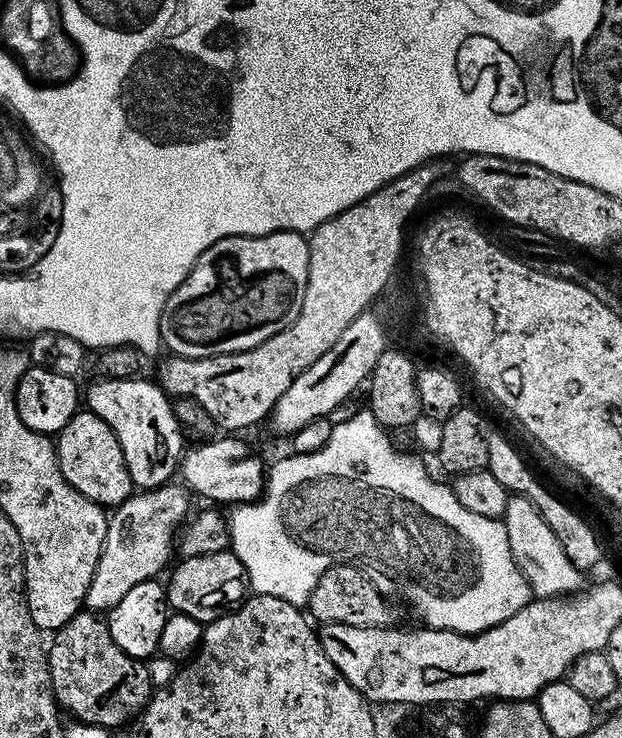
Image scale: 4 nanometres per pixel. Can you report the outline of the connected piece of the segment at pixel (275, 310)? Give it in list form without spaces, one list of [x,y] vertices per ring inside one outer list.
[[[271,232],[265,236],[227,236],[218,242],[214,242],[196,260],[196,265],[190,270],[190,274],[170,294],[166,306],[160,315],[160,338],[165,349],[169,353],[184,356],[188,360],[201,360],[207,356],[221,356],[222,354],[234,354],[242,350],[256,348],[266,338],[286,330],[296,321],[298,314],[302,310],[302,298],[308,285],[308,240],[298,232]]]

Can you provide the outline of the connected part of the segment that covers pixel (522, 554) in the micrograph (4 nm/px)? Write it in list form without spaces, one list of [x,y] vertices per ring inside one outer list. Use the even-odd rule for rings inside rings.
[[[513,495],[508,501],[503,517],[504,529],[510,542],[510,550],[520,572],[528,580],[533,593],[540,598],[565,598],[581,591],[581,569],[575,568],[566,558],[554,530],[546,526],[540,512],[524,496]]]

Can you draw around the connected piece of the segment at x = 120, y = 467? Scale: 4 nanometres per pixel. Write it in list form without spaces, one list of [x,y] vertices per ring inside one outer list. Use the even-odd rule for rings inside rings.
[[[77,410],[74,418],[70,418],[68,425],[55,437],[54,443],[56,460],[66,482],[70,482],[70,486],[74,486],[74,490],[86,498],[101,506],[115,506],[133,495],[134,485],[122,454],[122,446],[114,430],[110,430],[110,426],[106,426],[98,414]]]

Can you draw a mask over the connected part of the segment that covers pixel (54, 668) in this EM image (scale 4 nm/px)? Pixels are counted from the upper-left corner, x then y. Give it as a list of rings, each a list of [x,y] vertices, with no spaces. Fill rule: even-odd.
[[[84,610],[66,621],[55,633],[56,641],[52,648],[47,649],[48,671],[52,691],[59,707],[76,716],[92,716],[99,704],[104,704],[104,716],[108,720],[124,720],[141,711],[147,705],[153,691],[154,684],[148,681],[148,672],[144,666],[138,666],[137,661],[118,650],[114,638],[110,638],[108,625],[99,615]]]

